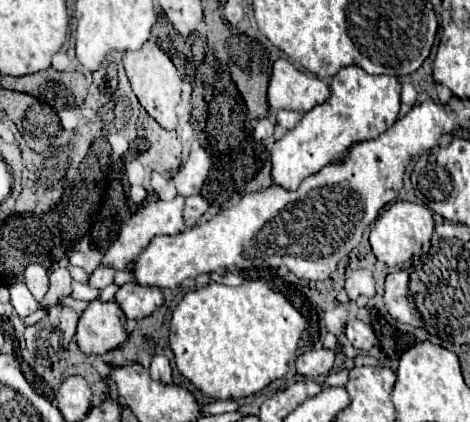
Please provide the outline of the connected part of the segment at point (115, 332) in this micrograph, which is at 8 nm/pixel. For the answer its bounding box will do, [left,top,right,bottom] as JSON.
[78,300,126,354]

